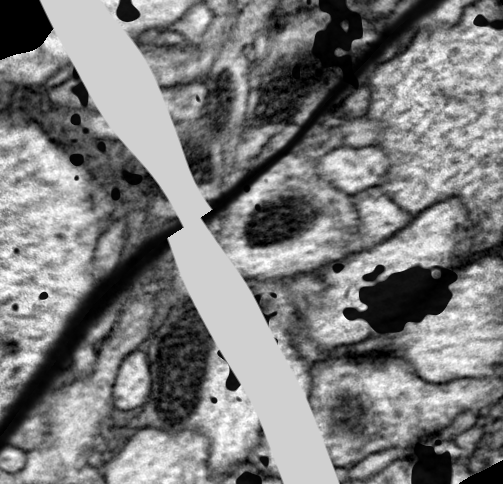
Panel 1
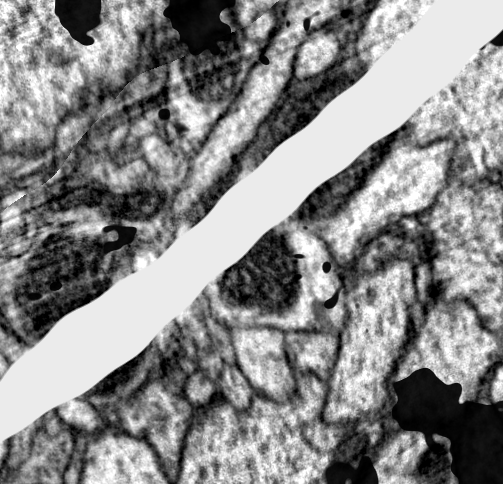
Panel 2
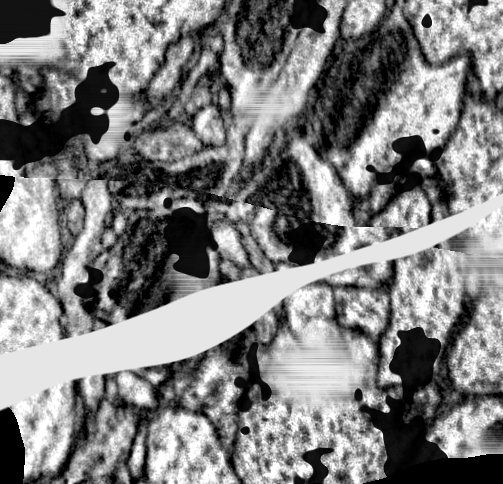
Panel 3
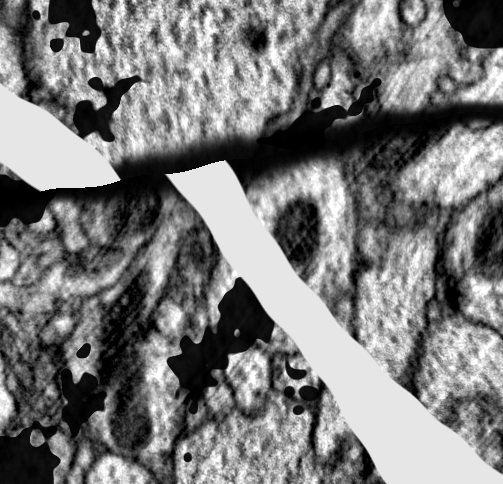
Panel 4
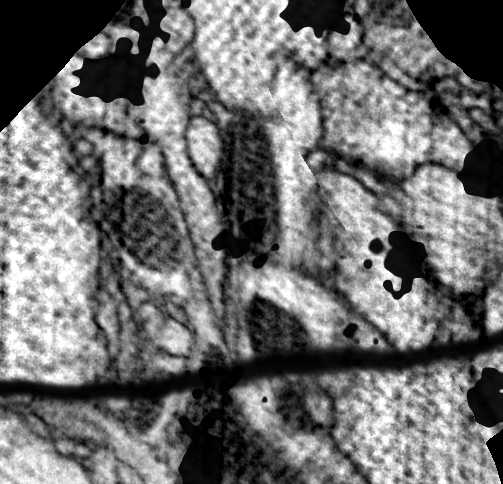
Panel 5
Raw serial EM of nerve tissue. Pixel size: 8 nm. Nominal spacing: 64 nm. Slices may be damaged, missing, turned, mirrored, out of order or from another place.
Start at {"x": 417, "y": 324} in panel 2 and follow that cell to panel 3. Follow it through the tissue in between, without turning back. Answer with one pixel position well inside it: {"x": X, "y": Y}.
{"x": 473, "y": 287}

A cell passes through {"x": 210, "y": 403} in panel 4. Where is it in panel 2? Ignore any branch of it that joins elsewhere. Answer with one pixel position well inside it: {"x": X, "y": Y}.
{"x": 235, "y": 390}

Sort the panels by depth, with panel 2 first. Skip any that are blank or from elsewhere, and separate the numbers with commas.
2, 3, 5, 1, 4

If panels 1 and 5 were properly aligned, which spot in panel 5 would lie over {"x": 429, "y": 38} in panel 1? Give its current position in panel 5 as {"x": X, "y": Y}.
{"x": 383, "y": 482}

